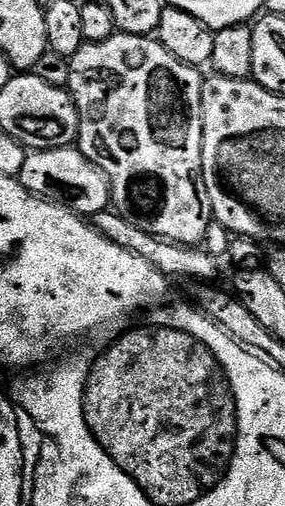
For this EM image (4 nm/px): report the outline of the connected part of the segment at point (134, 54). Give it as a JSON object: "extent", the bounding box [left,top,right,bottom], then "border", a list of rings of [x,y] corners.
{"extent":[67,32,213,247],"border":[[[116,32],[115,36],[104,41],[84,43],[76,53],[69,58],[71,70],[67,89],[75,99],[79,109],[79,140],[77,147],[91,160],[103,174],[111,178],[111,200],[114,208],[124,217],[130,217],[132,223],[149,231],[154,237],[164,237],[166,241],[173,241],[177,245],[199,247],[206,242],[207,232],[211,230],[213,218],[211,216],[211,200],[209,191],[205,187],[203,178],[203,82],[204,74],[196,66],[181,63],[177,55],[173,55],[161,42],[151,35],[138,33]]]}

